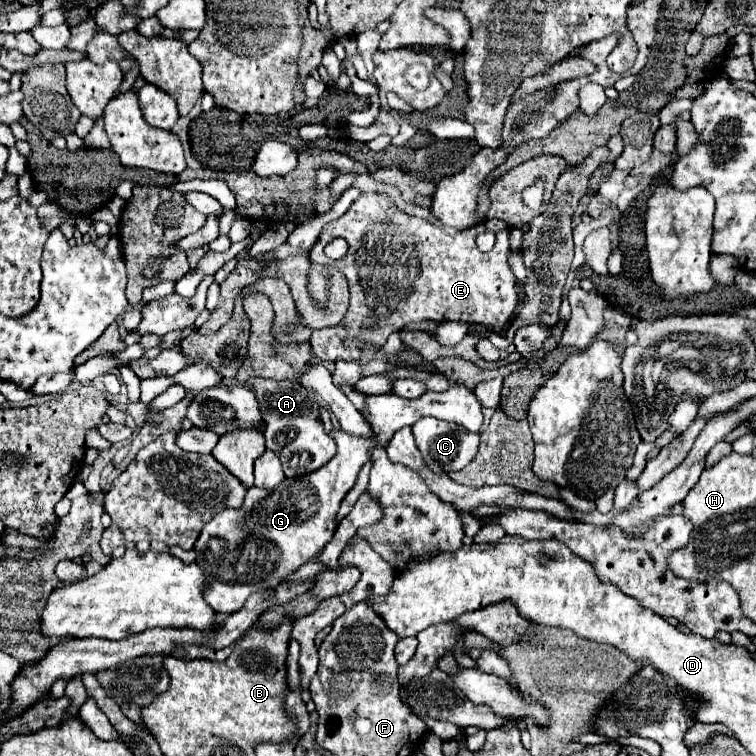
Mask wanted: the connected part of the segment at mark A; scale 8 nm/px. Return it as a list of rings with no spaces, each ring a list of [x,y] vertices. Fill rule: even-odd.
[[[251,377],[245,383],[253,389],[259,401],[267,449],[279,455],[285,469],[285,477],[303,477],[325,465],[335,455],[335,441],[329,437],[319,419],[319,401],[313,391],[305,389],[301,383],[291,379],[277,381]]]

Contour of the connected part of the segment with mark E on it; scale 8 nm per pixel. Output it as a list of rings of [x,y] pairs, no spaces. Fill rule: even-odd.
[[[367,193],[361,195],[349,211],[339,217],[337,221],[331,221],[323,227],[323,233],[315,247],[311,249],[311,263],[317,265],[311,269],[311,295],[315,301],[323,303],[325,301],[325,277],[321,273],[323,267],[339,267],[343,275],[347,277],[349,283],[349,311],[343,317],[343,321],[335,327],[323,327],[315,329],[311,335],[311,349],[313,355],[321,361],[339,361],[339,359],[357,359],[359,349],[363,347],[365,341],[371,341],[375,345],[383,345],[387,337],[393,331],[403,329],[409,321],[463,321],[463,323],[483,323],[493,327],[495,331],[501,331],[507,327],[507,323],[515,315],[517,307],[517,289],[515,289],[515,275],[511,273],[509,265],[509,227],[507,223],[499,219],[485,219],[473,227],[467,227],[463,231],[457,231],[455,235],[445,233],[439,225],[429,223],[427,219],[407,215],[401,211],[389,195],[385,193]],[[481,229],[491,229],[497,237],[495,247],[489,253],[481,253],[475,247],[475,233]],[[333,237],[345,237],[349,243],[349,251],[343,259],[335,261],[323,255],[323,247],[333,239]]]

